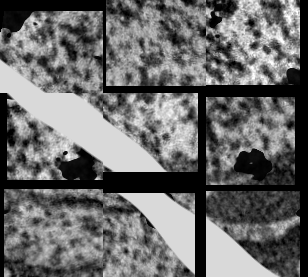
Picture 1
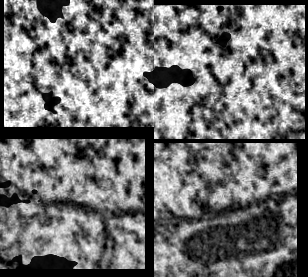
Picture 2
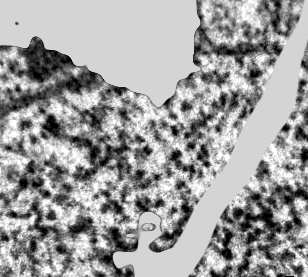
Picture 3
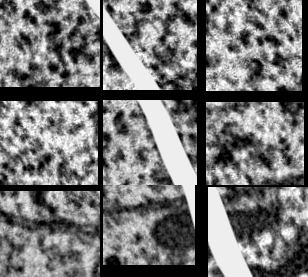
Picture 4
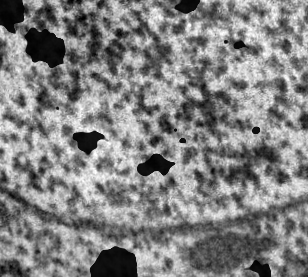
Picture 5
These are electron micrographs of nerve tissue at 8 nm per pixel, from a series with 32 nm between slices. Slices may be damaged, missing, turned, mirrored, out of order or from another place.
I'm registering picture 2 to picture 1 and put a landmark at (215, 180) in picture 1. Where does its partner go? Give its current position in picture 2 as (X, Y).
(205, 216)

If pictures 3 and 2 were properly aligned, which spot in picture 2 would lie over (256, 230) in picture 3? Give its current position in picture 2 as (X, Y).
(104, 32)

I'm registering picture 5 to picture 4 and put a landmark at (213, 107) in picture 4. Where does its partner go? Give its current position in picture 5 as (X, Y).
(236, 119)

